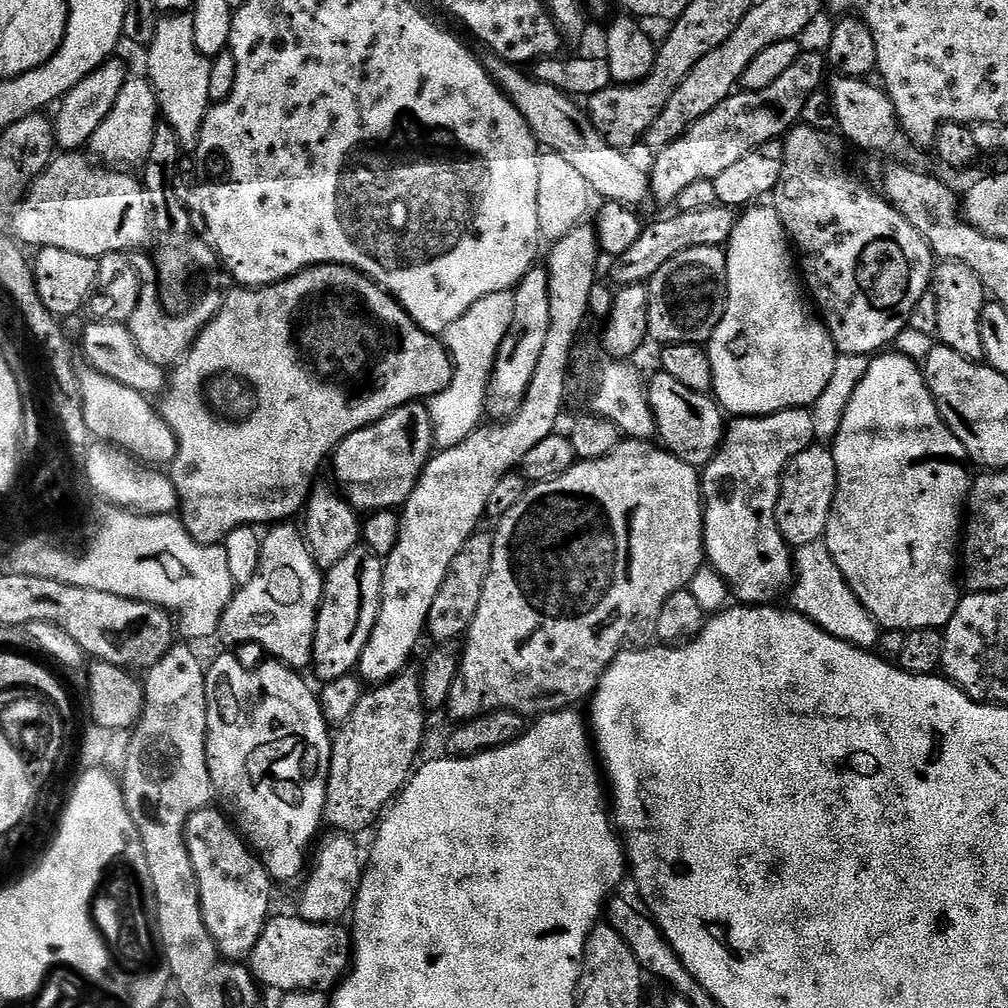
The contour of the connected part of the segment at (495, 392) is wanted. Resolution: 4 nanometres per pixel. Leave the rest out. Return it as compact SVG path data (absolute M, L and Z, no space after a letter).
M547 267L532 268L514 291L514 322L506 338L502 338L484 403L485 413L492 418L511 418L518 414L534 378L534 370L538 370L538 358L542 354L542 346L546 346L546 334L550 334L550 278Z

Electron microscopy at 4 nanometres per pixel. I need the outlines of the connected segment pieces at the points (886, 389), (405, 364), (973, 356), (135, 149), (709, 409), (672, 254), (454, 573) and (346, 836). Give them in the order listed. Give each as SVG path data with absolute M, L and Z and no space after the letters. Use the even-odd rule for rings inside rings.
M881 351L867 361L858 386L846 406L846 412L842 414L836 439L831 441L830 451L836 467L836 497L832 503L832 512L828 515L828 528L824 531L823 543L828 545L834 562L838 562L838 570L842 570L850 590L854 590L862 606L866 606L866 610L875 618L881 629L897 628L903 633L919 628L943 629L944 625L950 622L962 595L962 588L958 583L958 549L962 544L962 521L966 516L966 505L974 476L973 473L968 473L968 451L964 449L962 442L958 442L958 438L954 438L954 434L938 414L938 406L924 380L923 367L917 361L915 364L910 357L892 351Z
M315 264L312 268L302 270L277 284L271 284L268 288L236 286L233 289L232 293L229 291L225 295L220 313L200 331L199 338L192 343L192 349L187 356L171 369L170 379L162 396L170 404L170 408L158 406L160 415L176 435L176 459L170 465L170 475L172 485L176 487L178 515L184 521L187 532L199 544L209 546L223 545L227 536L239 527L259 526L258 524L272 526L292 518L296 511L297 515L307 505L312 494L314 481L317 479L316 471L323 464L325 467L336 447L346 438L350 438L350 434L378 422L383 416L388 416L402 406L427 401L446 390L446 386L450 386L452 381L452 358L443 343L433 333L419 328L390 292L379 288L356 268L348 268L345 264ZM231 383L240 383L250 389L254 403L251 411L243 418L233 419L226 413L225 403L219 397L214 398L214 389L223 389Z
M953 260L941 263L935 269L930 285L930 295L936 299L938 306L936 336L939 343L962 354L962 358L977 362L983 361L980 319L986 303L986 293L982 282L978 282L978 274L974 274L974 270L970 270L970 266L959 264Z
M128 78L122 90L119 91L114 108L110 110L110 114L92 136L90 149L92 148L93 153L91 152L91 155L112 170L136 170L132 168L138 167L144 159L147 161L151 157L156 129L161 120L159 100L151 81L147 78L141 78L141 80Z
M663 370L657 371L657 376L647 381L646 391L650 410L656 419L659 443L682 462L693 464L697 470L703 469L716 457L720 443L724 440L726 416L720 405L711 395L689 390Z
M715 204L706 210L690 210L680 212L676 216L668 216L665 220L656 220L649 223L643 234L615 261L612 268L612 280L617 289L635 284L647 284L670 262L670 258L678 258L682 250L694 250L698 246L714 246L715 248L727 245L730 234L734 230L738 216L731 208L725 208L723 204Z
M478 530L458 550L458 558L450 562L450 570L442 582L442 590L438 590L434 598L434 606L430 606L428 615L427 635L433 636L433 641L460 640L474 622L474 614L478 614L478 602L482 602L482 590L490 570L490 562L494 554L493 533Z
M335 830L327 834L329 836L324 841L319 841L321 844L316 852L316 865L313 868L311 865L303 881L304 893L300 896L298 908L298 914L302 919L315 924L334 924L343 921L353 911L366 867L365 861L360 861L360 848L356 845L355 835Z

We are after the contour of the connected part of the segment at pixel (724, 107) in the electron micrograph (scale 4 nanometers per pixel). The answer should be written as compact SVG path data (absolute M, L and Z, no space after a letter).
M804 50L794 62L794 66L790 66L790 70L786 70L786 74L778 78L778 82L766 86L766 90L761 92L740 90L728 96L718 106L714 106L710 114L698 118L698 122L694 122L694 126L690 126L687 132L679 136L674 143L668 144L655 153L656 161L653 162L652 168L650 167L651 199L655 202L657 200L660 204L675 205L678 197L690 186L694 186L694 182L716 180L718 174L724 173L733 162L738 162L738 158L743 158L749 150L762 146L762 142L787 137L788 133L801 123L802 106L806 106L810 94L821 91L823 84L820 83L824 80L824 72L826 73L825 57L821 53L819 56L816 52Z

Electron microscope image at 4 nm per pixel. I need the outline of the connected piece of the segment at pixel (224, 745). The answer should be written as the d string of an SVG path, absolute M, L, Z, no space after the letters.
M220 656L213 664L207 665L206 754L215 795L219 799L221 796L232 807L231 815L239 831L264 863L268 875L276 882L299 881L306 872L304 855L308 852L308 843L317 839L316 831L324 824L334 736L330 725L324 721L317 693L314 688L312 692L311 686L300 677L303 675L286 664L268 663L272 664L264 664L261 668L247 668L236 656Z

